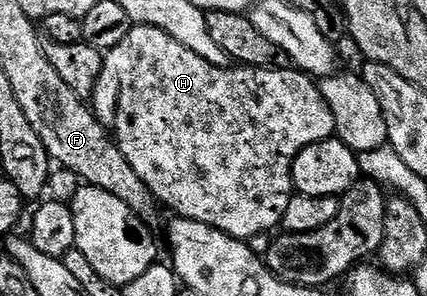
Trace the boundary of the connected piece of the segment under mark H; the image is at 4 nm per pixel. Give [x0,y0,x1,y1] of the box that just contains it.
[92,24,335,239]

